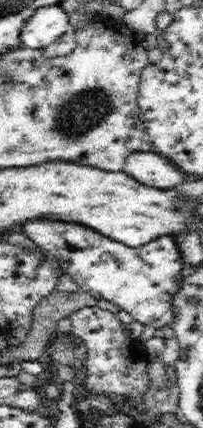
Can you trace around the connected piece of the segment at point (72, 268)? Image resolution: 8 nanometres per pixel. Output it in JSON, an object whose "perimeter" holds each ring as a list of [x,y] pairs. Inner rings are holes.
{"perimeter":[[[34,218],[24,220],[20,226],[32,242],[59,262],[60,272],[72,276],[82,292],[118,305],[134,321],[156,328],[158,334],[160,328],[174,326],[174,302],[183,286],[181,272],[185,263],[174,237],[162,236],[146,246],[130,248],[92,227],[74,222]]]}

